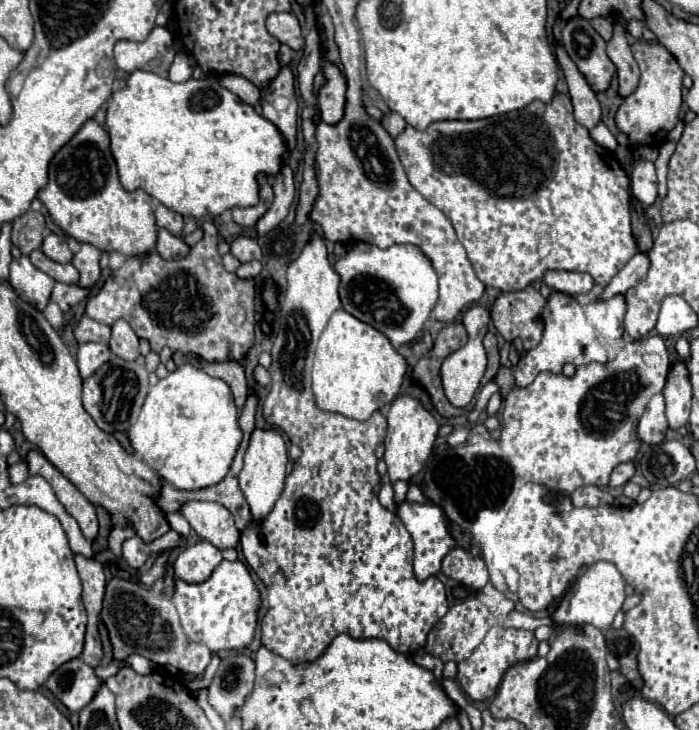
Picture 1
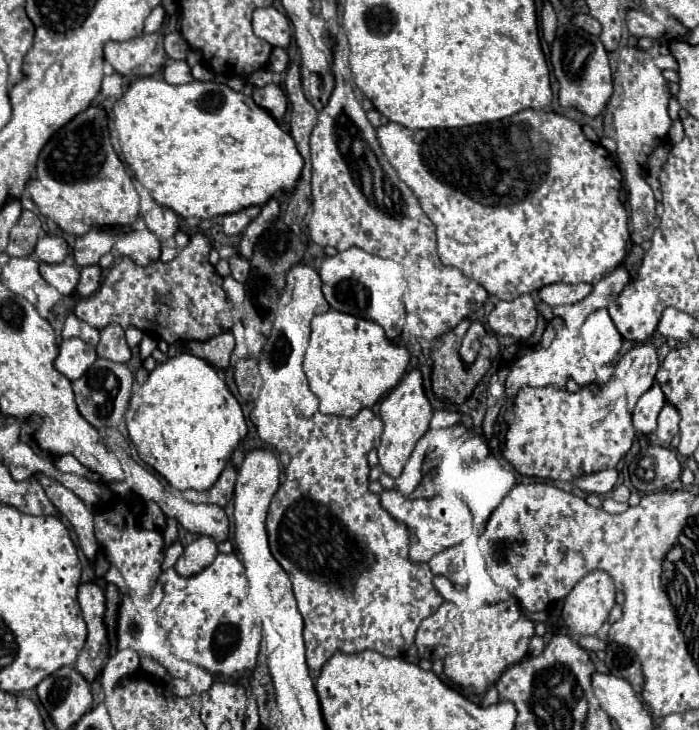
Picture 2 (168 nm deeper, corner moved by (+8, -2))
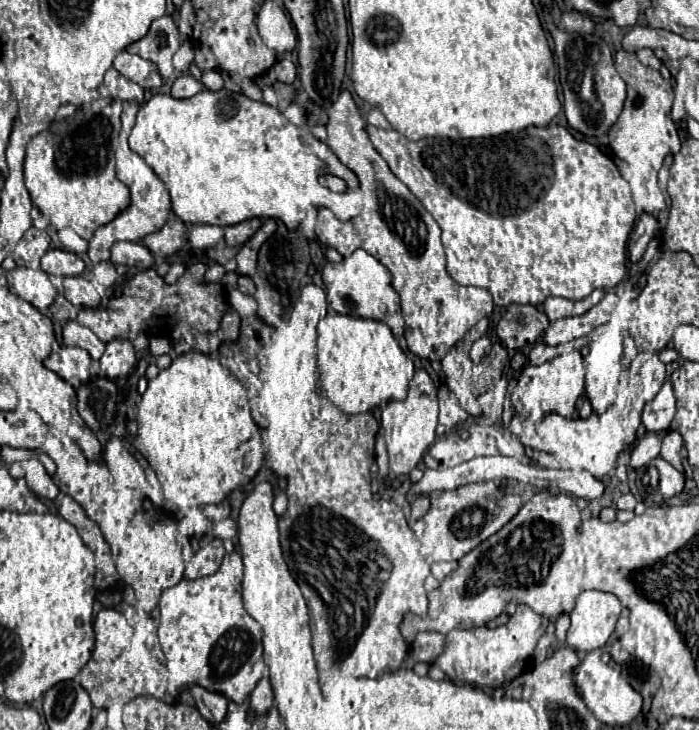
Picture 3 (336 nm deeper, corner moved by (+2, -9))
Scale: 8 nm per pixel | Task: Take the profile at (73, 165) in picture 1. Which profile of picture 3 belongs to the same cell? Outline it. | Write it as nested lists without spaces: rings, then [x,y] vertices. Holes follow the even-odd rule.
[[[95,99],[83,105],[77,113],[55,119],[47,131],[37,133],[25,157],[25,185],[43,215],[49,217],[53,229],[75,229],[83,239],[89,239],[97,227],[111,223],[119,213],[123,213],[131,205],[131,193],[125,183],[115,177],[115,149],[119,145],[119,129],[121,129],[121,111],[123,105],[119,99]]]

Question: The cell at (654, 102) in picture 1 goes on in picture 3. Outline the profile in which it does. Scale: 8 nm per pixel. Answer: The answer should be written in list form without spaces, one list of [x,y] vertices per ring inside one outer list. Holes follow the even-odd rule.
[[[625,49],[615,53],[615,67],[627,85],[627,99],[617,123],[609,129],[609,145],[613,153],[629,165],[633,175],[641,175],[639,179],[643,185],[655,187],[657,191],[657,173],[663,167],[665,157],[681,149],[678,128],[669,117],[673,103],[673,89],[659,75],[659,71],[643,67],[635,57],[635,53],[629,53]]]

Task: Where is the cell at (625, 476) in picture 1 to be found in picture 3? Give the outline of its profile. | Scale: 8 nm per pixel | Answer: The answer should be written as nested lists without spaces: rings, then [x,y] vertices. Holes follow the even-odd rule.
[[[567,469],[567,471],[561,471],[559,473],[559,489],[561,491],[567,491],[579,499],[585,499],[585,501],[593,501],[593,499],[599,499],[605,495],[607,491],[607,485],[593,477],[591,473],[583,471],[583,469]]]

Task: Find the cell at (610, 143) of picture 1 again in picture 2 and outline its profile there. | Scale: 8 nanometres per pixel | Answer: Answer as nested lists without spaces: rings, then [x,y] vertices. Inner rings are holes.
[[[565,24],[557,28],[557,38],[551,46],[553,74],[559,80],[559,102],[561,106],[573,106],[587,116],[597,116],[603,112],[607,100],[613,94],[611,68],[607,60],[607,50],[601,40],[575,24]]]

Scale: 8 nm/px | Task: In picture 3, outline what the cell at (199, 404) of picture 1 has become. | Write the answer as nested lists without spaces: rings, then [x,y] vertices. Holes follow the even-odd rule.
[[[189,351],[171,361],[171,367],[161,369],[155,379],[149,381],[147,391],[135,405],[137,443],[157,475],[163,475],[169,483],[187,493],[193,505],[221,503],[233,489],[246,485],[255,478],[265,461],[265,445],[261,431],[251,419],[245,389],[235,377],[215,359],[203,353]]]

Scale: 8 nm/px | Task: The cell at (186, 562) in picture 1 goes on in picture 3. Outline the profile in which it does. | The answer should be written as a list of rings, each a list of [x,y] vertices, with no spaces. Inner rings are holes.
[[[213,539],[209,541],[205,547],[201,547],[193,559],[187,563],[185,567],[185,577],[187,579],[197,579],[197,577],[205,577],[215,573],[215,569],[219,569],[221,559],[225,555],[225,547],[221,539]]]

